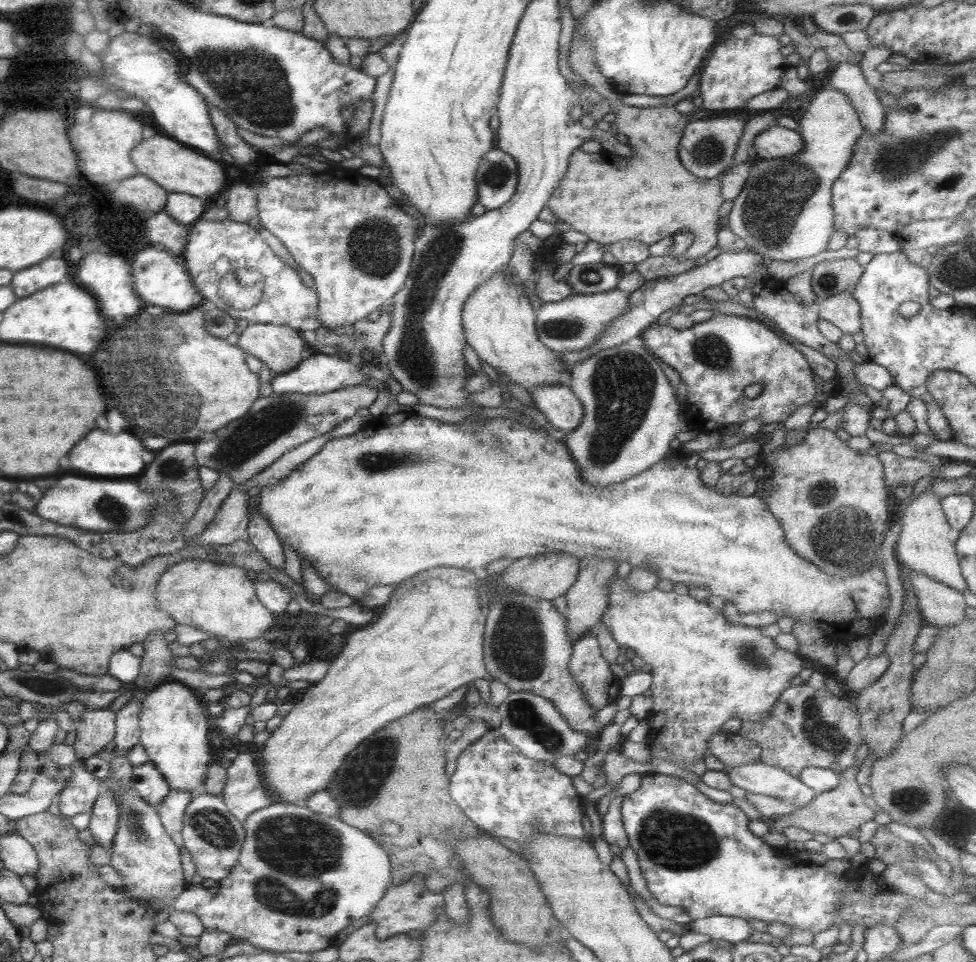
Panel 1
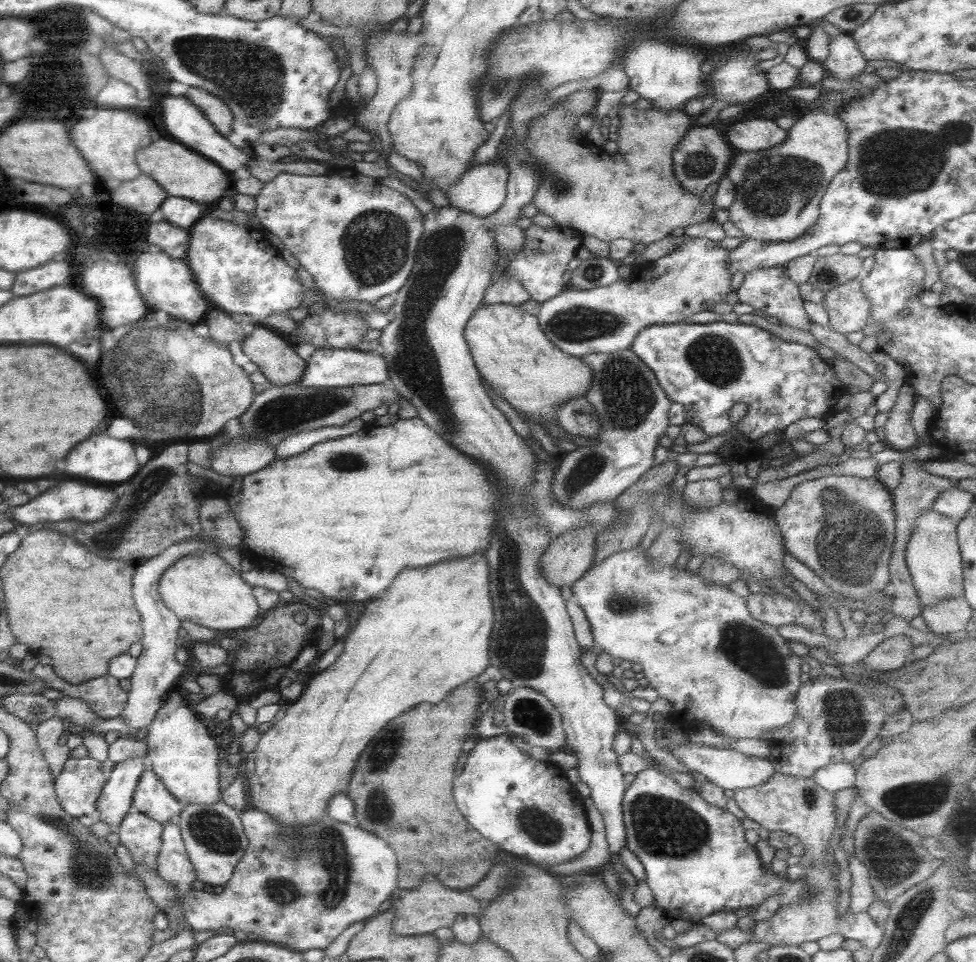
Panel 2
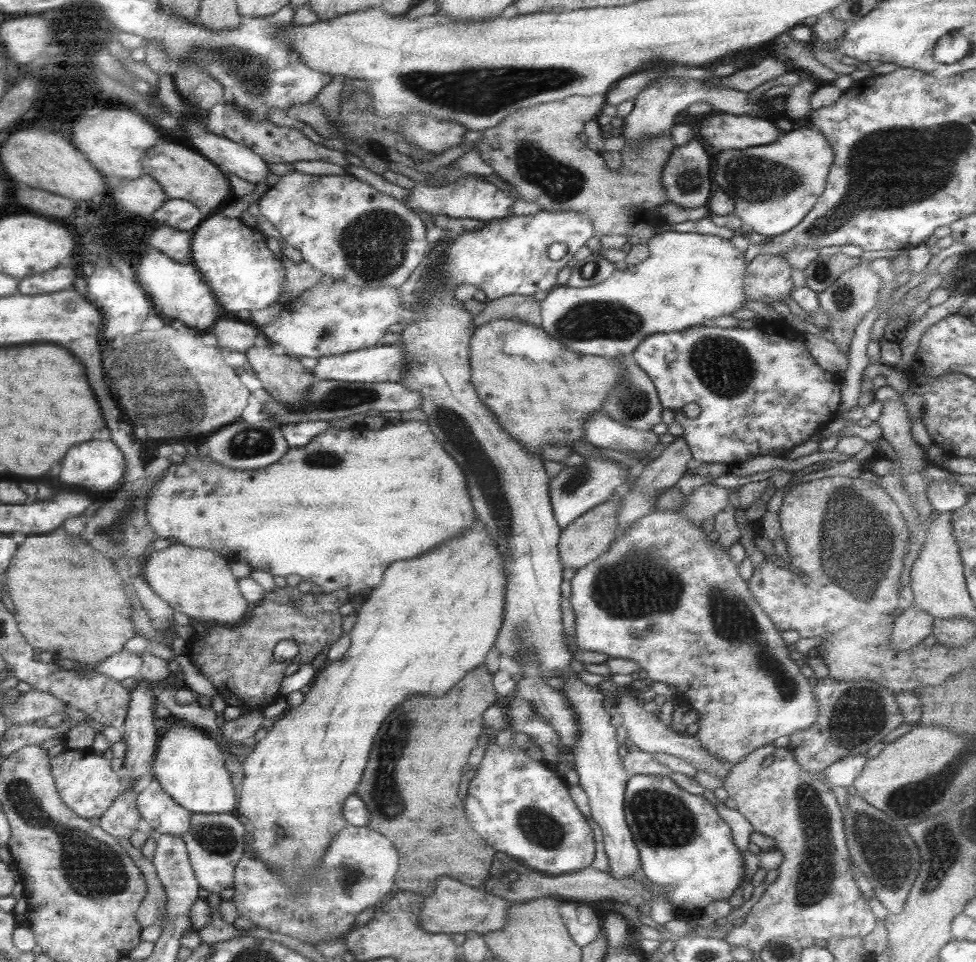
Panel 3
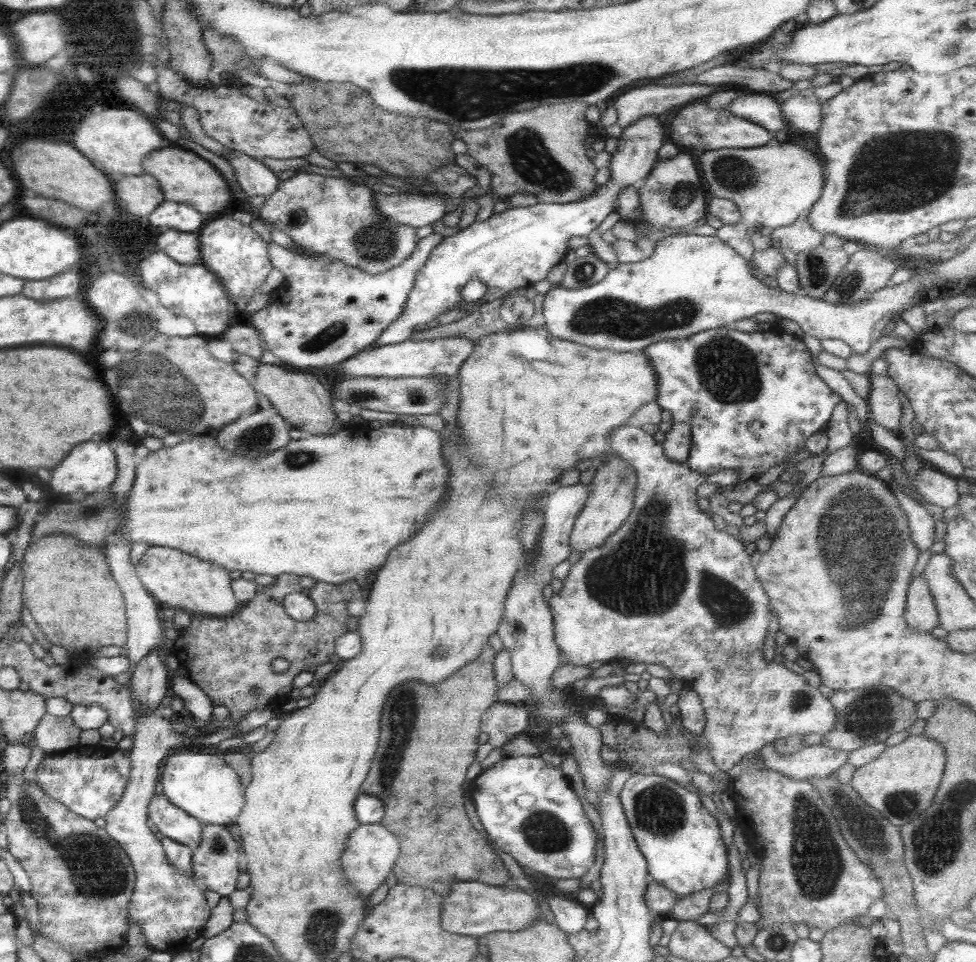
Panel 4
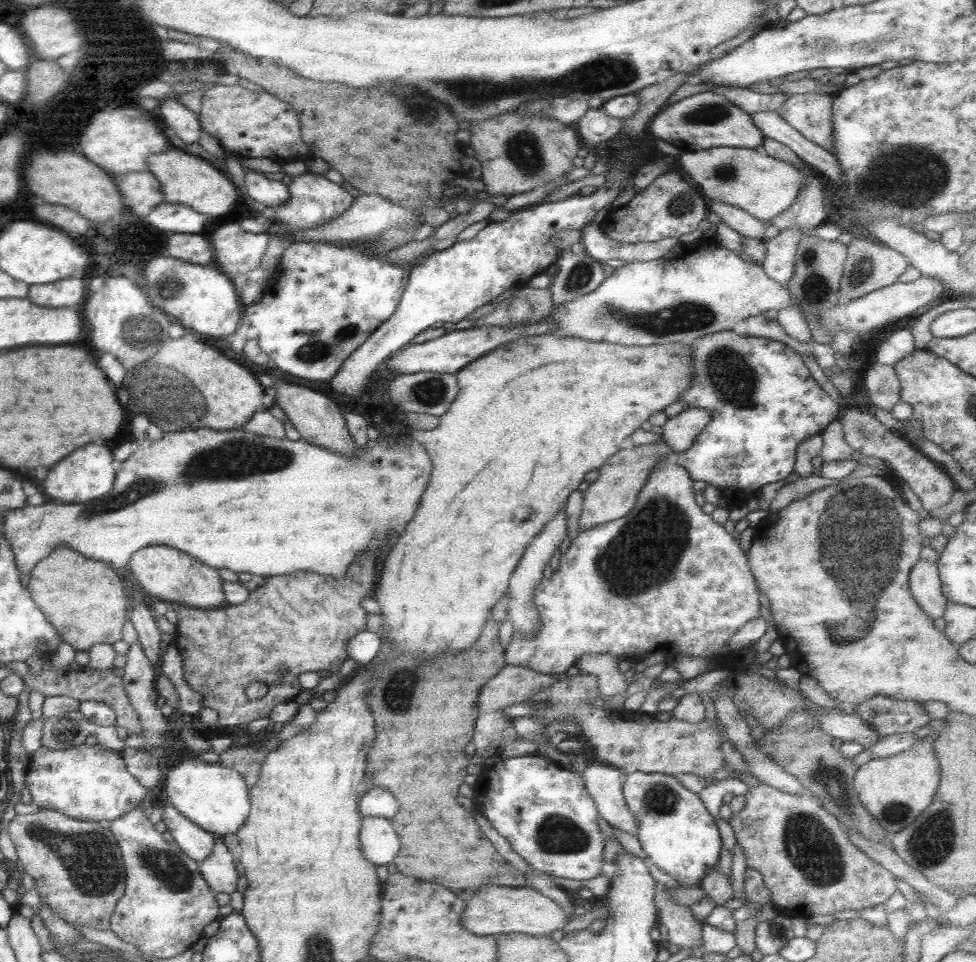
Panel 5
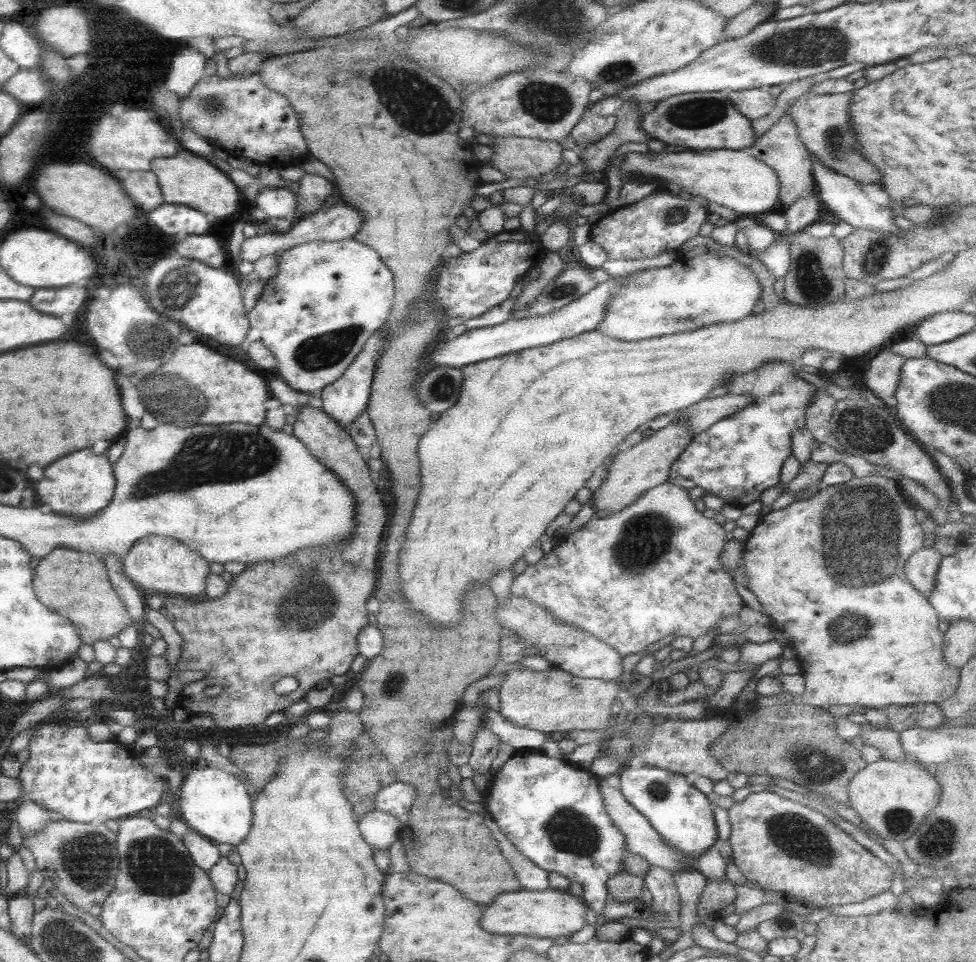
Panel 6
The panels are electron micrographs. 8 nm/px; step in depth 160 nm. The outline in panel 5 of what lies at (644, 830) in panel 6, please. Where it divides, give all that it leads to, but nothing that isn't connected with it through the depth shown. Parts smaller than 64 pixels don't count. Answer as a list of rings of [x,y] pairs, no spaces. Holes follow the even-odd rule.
[[[593,759],[587,761],[587,765],[579,775],[598,816],[609,825],[636,836],[634,818],[627,810],[622,795],[622,782],[626,774]]]

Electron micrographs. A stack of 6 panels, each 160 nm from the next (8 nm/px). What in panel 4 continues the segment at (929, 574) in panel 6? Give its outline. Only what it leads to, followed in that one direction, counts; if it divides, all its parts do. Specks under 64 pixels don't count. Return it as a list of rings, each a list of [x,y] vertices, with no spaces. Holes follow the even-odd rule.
[[[920,574],[916,578],[911,578],[909,582],[904,604],[904,621],[910,630],[929,633],[932,628],[937,626],[937,613],[932,596],[929,595],[929,589],[925,585],[925,579],[921,579],[921,576],[923,575]]]

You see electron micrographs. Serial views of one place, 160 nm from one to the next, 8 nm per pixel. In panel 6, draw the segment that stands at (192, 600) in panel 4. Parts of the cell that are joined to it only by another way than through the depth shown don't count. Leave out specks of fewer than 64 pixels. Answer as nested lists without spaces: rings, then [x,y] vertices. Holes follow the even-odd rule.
[[[148,536],[135,542],[122,560],[124,576],[139,590],[160,592],[164,596],[183,599],[204,598],[205,579],[210,574],[209,563],[196,551],[189,550],[174,538]]]

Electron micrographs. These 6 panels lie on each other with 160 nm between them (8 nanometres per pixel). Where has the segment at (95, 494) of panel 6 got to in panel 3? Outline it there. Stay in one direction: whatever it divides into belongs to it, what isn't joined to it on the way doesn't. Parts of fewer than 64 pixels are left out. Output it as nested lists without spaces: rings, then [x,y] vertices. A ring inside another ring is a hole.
[[[89,440],[83,444],[77,444],[67,450],[65,458],[59,464],[59,482],[67,488],[83,488],[91,492],[103,492],[115,482],[120,484],[123,470],[125,469],[125,460],[123,454],[119,452],[117,446],[109,440]]]

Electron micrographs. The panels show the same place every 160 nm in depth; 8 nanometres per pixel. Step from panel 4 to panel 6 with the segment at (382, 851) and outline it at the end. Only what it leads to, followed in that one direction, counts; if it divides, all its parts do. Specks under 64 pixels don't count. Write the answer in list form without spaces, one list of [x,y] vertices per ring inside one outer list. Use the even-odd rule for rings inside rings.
[[[370,810],[357,818],[361,838],[376,850],[387,850],[400,836],[401,821],[391,814]]]

